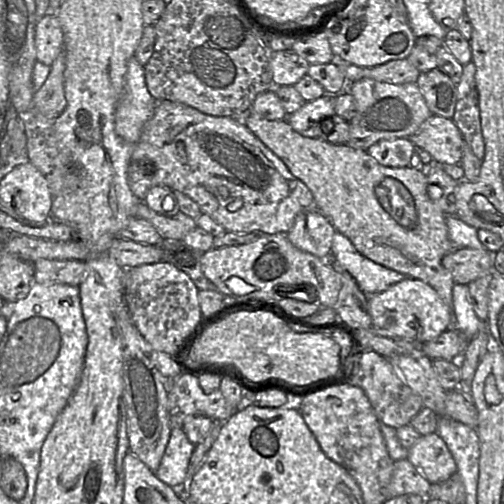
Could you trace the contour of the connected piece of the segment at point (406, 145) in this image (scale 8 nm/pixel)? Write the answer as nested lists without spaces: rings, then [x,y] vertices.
[[[410,138],[384,139],[372,144],[366,152],[387,167],[407,167],[412,164],[415,145]]]

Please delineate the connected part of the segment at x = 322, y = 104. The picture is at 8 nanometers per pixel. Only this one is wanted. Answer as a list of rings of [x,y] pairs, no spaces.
[[[325,93],[321,97],[306,102],[285,120],[299,134],[309,138],[319,138],[322,134],[323,120],[335,114],[333,95]]]

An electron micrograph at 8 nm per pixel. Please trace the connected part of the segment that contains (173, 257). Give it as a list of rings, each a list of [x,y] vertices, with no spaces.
[[[163,239],[156,246],[162,253],[162,260],[186,273],[199,290],[217,291],[216,286],[202,272],[202,252],[191,248],[182,240]]]

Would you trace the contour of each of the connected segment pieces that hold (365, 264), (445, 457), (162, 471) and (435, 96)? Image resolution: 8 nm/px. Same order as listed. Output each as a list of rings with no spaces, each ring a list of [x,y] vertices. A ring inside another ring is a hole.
[[[337,231],[332,240],[331,258],[338,269],[347,271],[355,279],[365,295],[383,292],[406,278],[406,275],[363,256],[345,235]]]
[[[436,433],[421,435],[408,449],[407,459],[430,484],[446,481],[457,472],[451,452]]]
[[[182,427],[170,433],[156,477],[170,487],[182,486],[187,495],[188,465],[195,445],[189,441]]]
[[[435,68],[422,72],[416,81],[432,114],[451,119],[457,103],[457,84]]]

